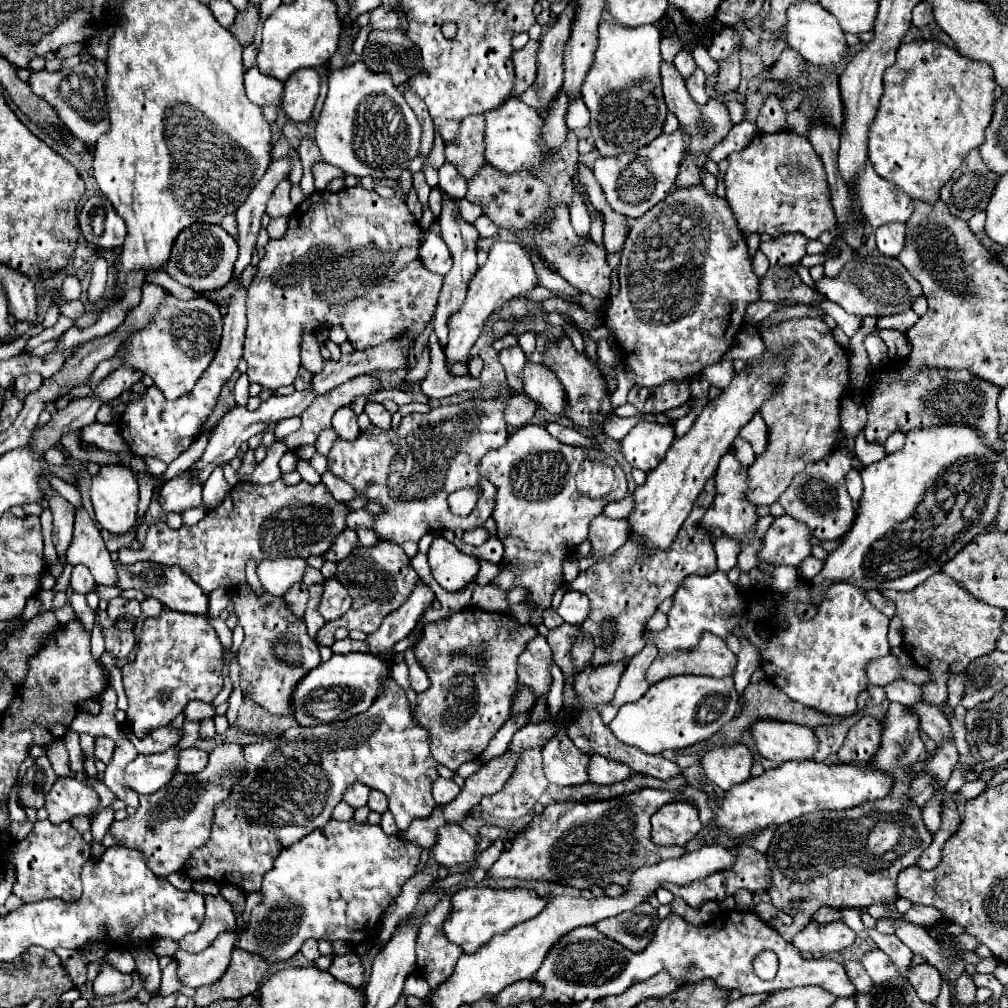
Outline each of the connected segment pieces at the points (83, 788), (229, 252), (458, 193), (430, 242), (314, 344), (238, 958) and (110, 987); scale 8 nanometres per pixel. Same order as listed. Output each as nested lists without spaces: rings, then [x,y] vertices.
[[[62,777],[46,793],[44,809],[48,811],[48,821],[62,823],[70,821],[74,815],[92,815],[98,801],[100,799],[90,785],[72,777]]]
[[[196,223],[184,229],[180,237],[176,237],[172,257],[168,259],[168,265],[164,269],[180,285],[194,289],[196,293],[208,293],[228,285],[228,281],[232,279],[232,267],[236,257],[238,257],[238,245],[232,235],[228,235],[220,225]]]
[[[444,163],[440,169],[438,169],[438,175],[440,175],[440,189],[452,197],[452,199],[462,199],[466,195],[466,179],[456,171],[454,165],[450,163]]]
[[[438,221],[432,225],[432,229],[428,231],[426,239],[420,245],[420,261],[430,273],[438,273],[438,275],[446,275],[448,269],[452,267],[452,257],[448,253],[448,247],[440,239]]]
[[[304,333],[304,341],[300,343],[300,357],[302,357],[302,365],[310,373],[318,373],[322,369],[324,359],[320,355],[320,345],[312,333]]]
[[[234,949],[232,961],[224,977],[220,977],[216,985],[196,989],[194,993],[196,1007],[204,1007],[220,999],[240,999],[252,995],[258,989],[258,985],[264,981],[268,967],[270,963],[266,963],[262,957],[246,953],[242,949]]]
[[[102,963],[100,973],[92,985],[94,985],[94,993],[98,997],[106,997],[106,995],[126,991],[132,985],[132,977],[126,973],[120,973],[112,963]]]

